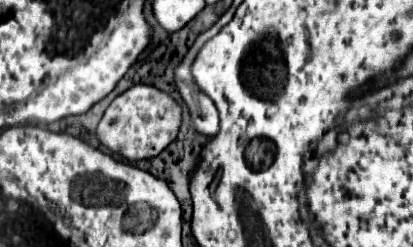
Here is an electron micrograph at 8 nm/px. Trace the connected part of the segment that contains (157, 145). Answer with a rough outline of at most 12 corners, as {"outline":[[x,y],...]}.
{"outline":[[138,84],[112,100],[96,128],[130,162],[176,138],[180,106]]}

